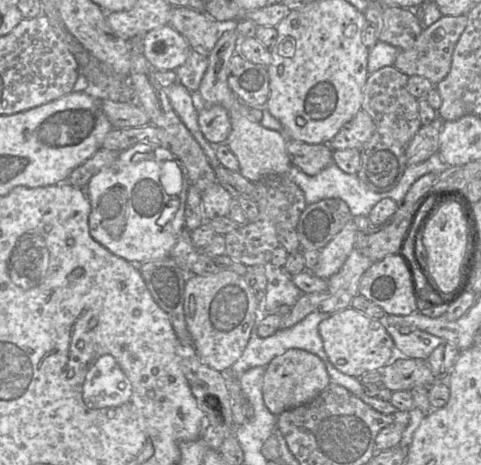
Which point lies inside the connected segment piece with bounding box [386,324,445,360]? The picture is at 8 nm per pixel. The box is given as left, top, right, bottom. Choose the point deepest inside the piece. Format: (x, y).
(419, 344)

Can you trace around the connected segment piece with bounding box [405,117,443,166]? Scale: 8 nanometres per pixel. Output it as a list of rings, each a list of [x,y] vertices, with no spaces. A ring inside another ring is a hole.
[[[437,117],[430,124],[420,127],[406,147],[407,166],[422,163],[438,152],[442,125],[442,119]]]

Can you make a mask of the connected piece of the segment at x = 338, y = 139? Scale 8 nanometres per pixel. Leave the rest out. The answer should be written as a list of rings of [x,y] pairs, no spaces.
[[[363,110],[346,123],[329,142],[332,150],[348,148],[361,149],[371,138],[375,130],[372,118]]]

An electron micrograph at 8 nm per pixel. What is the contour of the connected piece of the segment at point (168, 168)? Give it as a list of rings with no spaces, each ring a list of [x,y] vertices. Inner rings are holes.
[[[135,144],[121,151],[114,163],[95,174],[85,188],[91,205],[88,218],[90,236],[112,254],[132,264],[170,257],[170,252],[185,227],[188,187],[185,167],[168,149],[158,145]]]

